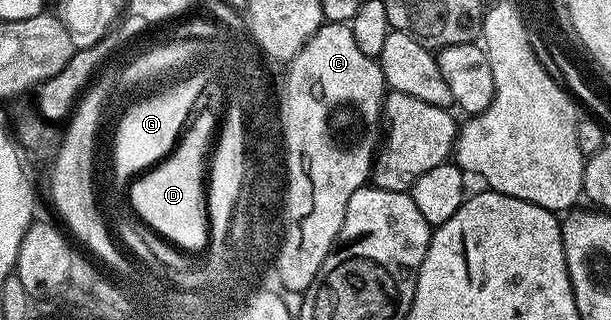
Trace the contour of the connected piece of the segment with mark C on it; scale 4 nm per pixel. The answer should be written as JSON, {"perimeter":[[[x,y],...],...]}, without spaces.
{"perimeter":[[[325,21],[314,32],[314,36],[310,36],[310,40],[306,40],[306,44],[297,54],[292,57],[291,62],[287,63],[288,79],[282,86],[282,92],[288,98],[285,102],[285,121],[287,122],[289,150],[291,150],[291,194],[288,195],[288,212],[287,227],[288,236],[285,243],[280,243],[279,249],[275,251],[276,257],[276,274],[280,277],[280,282],[286,289],[292,290],[288,292],[303,292],[307,290],[309,284],[314,280],[314,276],[318,276],[318,268],[322,268],[322,264],[326,260],[326,256],[332,253],[336,238],[340,234],[342,228],[342,220],[346,216],[346,204],[350,204],[350,196],[354,196],[354,192],[365,185],[370,178],[370,169],[374,161],[374,145],[372,146],[372,125],[378,122],[378,114],[372,109],[379,107],[386,93],[386,83],[384,74],[380,71],[379,61],[370,56],[366,56],[366,52],[358,49],[358,44],[354,44],[354,36],[352,35],[351,25],[343,22]]]}

